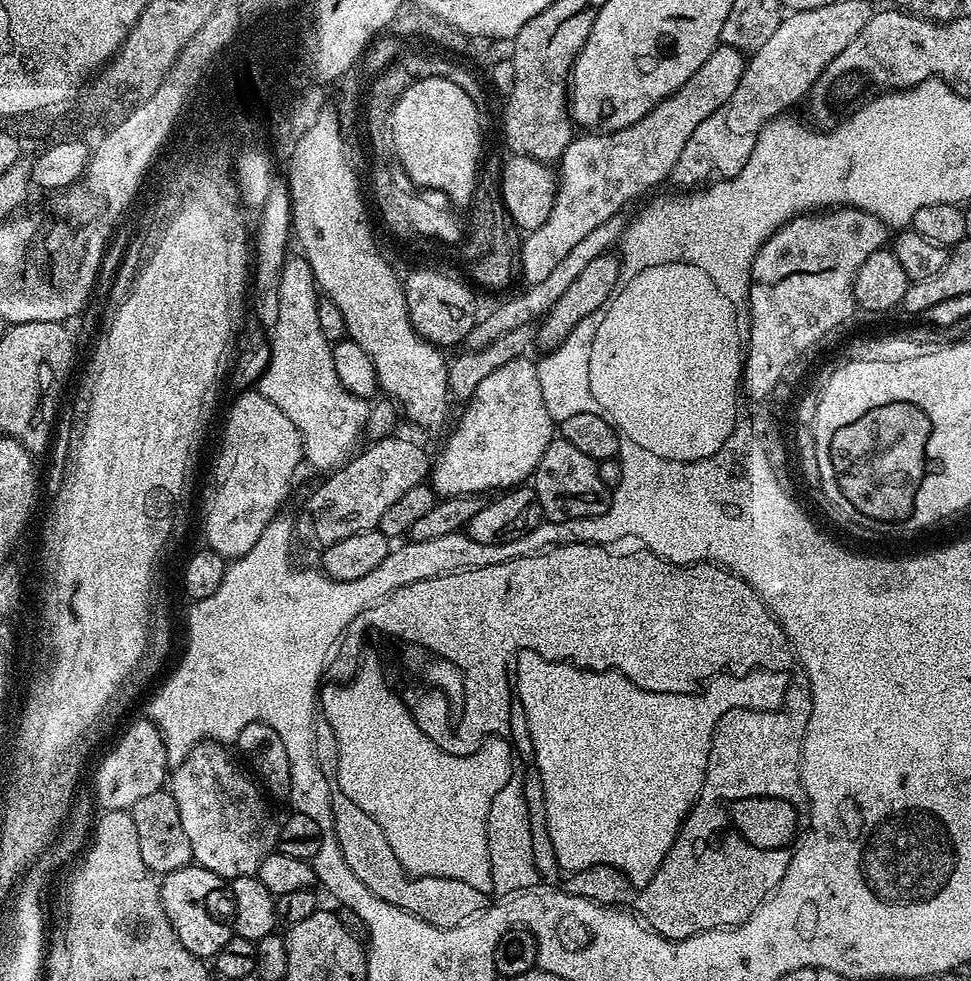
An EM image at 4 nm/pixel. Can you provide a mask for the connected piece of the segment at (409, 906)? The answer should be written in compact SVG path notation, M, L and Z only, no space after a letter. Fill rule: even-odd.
M336 794L332 797L331 814L334 818L335 837L339 849L351 872L371 893L377 894L384 902L405 909L411 916L418 917L425 924L434 925L436 916L424 916L424 876L408 878L407 872L386 842L378 822L355 805L350 798Z

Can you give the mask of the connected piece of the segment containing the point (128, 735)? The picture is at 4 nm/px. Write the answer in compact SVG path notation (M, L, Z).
M151 719L134 721L124 733L119 733L112 745L114 746L105 754L104 761L97 766L96 777L92 780L92 788L96 791L95 803L100 803L101 809L109 812L130 810L134 802L146 798L146 794L154 794L165 787L166 777L170 772L168 755L163 735Z

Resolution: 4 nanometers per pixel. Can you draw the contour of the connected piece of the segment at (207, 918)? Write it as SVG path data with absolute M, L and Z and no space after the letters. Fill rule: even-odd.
M193 862L187 864L184 868L179 868L173 872L163 873L160 885L160 901L166 910L166 918L178 934L178 942L190 950L190 954L201 958L214 958L222 946L233 936L233 931L227 923L215 920L208 913L208 908L204 903L208 896L212 896L222 887L222 881L219 876L215 876L210 870L201 868L199 864Z

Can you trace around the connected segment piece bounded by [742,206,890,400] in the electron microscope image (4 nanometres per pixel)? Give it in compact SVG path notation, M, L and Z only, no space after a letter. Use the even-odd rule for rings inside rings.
M839 207L831 210L817 210L807 214L795 216L793 220L788 220L778 231L770 237L758 250L758 254L752 263L752 281L748 287L748 314L750 323L748 326L748 346L747 356L742 365L742 388L745 392L748 391L754 399L760 400L763 396L768 396L776 388L776 383L784 376L784 371L791 366L796 360L796 355L799 352L807 350L811 344L816 344L823 338L827 332L835 330L839 324L844 324L852 316L852 311L857 311L856 303L856 275L862 266L862 262L866 262L866 258L870 258L870 254L874 254L879 248L885 247L890 240L890 229L887 224L884 224L876 216L871 216L869 212L863 212L857 208Z

